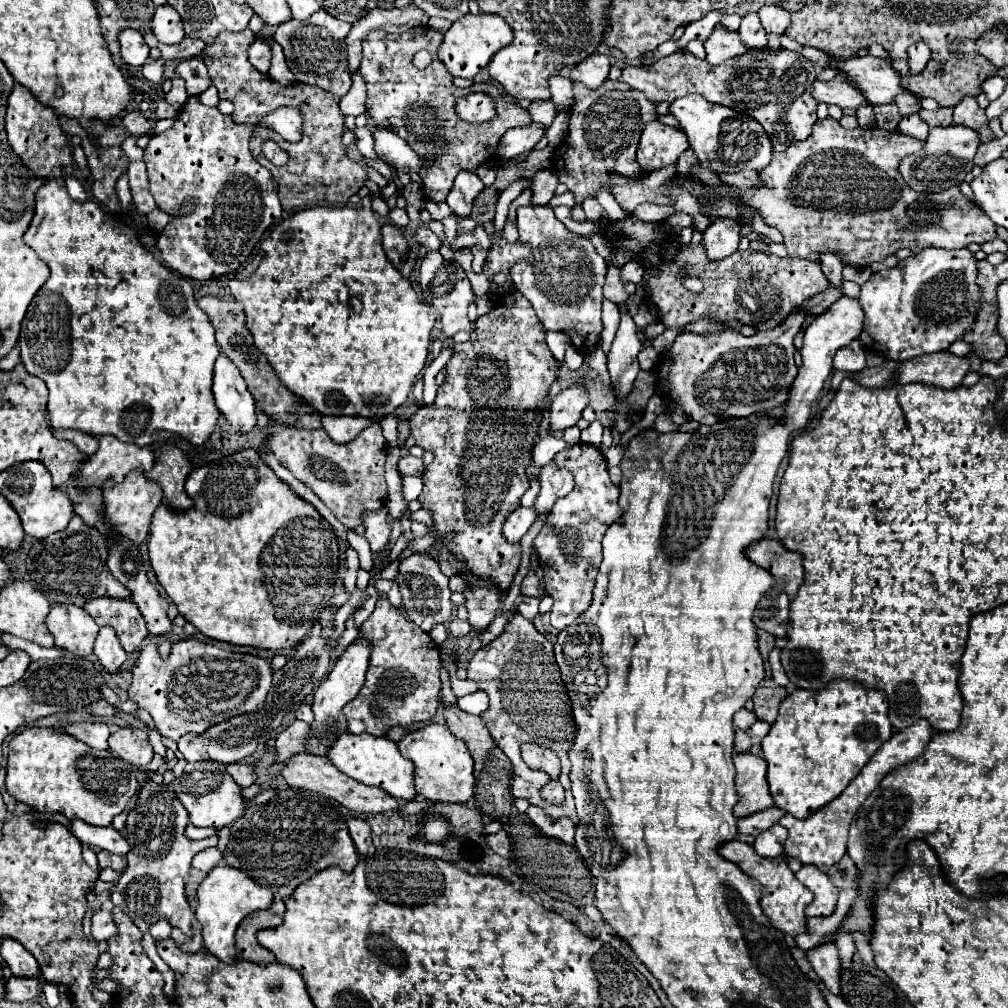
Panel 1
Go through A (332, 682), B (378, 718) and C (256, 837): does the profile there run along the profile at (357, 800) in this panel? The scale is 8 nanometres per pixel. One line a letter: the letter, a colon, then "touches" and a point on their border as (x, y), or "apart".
A: touches (314, 753)
B: apart
C: touches (317, 793)

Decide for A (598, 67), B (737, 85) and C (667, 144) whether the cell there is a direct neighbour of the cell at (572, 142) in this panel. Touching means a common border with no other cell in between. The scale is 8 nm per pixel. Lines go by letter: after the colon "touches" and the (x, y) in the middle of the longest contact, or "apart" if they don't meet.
A: touches (588, 87)
B: touches (638, 89)
C: touches (637, 146)

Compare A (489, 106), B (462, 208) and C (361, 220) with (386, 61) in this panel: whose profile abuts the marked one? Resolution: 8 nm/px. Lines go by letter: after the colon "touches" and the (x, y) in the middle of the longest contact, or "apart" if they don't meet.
A: touches (475, 123)
B: touches (464, 169)
C: apart

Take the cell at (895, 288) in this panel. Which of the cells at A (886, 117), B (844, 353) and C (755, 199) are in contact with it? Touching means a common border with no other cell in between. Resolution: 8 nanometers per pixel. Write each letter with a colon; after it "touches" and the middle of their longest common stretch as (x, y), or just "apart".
A: apart
B: touches (862, 344)
C: touches (940, 247)

